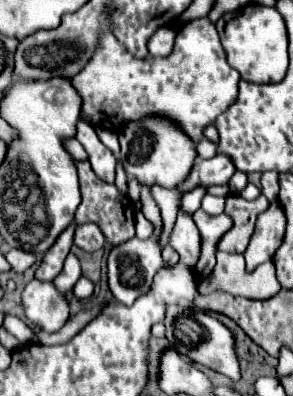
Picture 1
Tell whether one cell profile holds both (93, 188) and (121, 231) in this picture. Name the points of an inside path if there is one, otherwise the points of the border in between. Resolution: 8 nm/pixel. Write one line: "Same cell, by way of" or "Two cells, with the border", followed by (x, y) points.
Same cell, by way of (103, 215)

